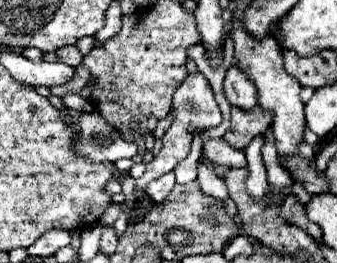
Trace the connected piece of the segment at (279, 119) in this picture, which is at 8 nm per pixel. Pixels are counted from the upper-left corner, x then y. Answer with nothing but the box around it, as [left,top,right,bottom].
[232,21,306,163]

